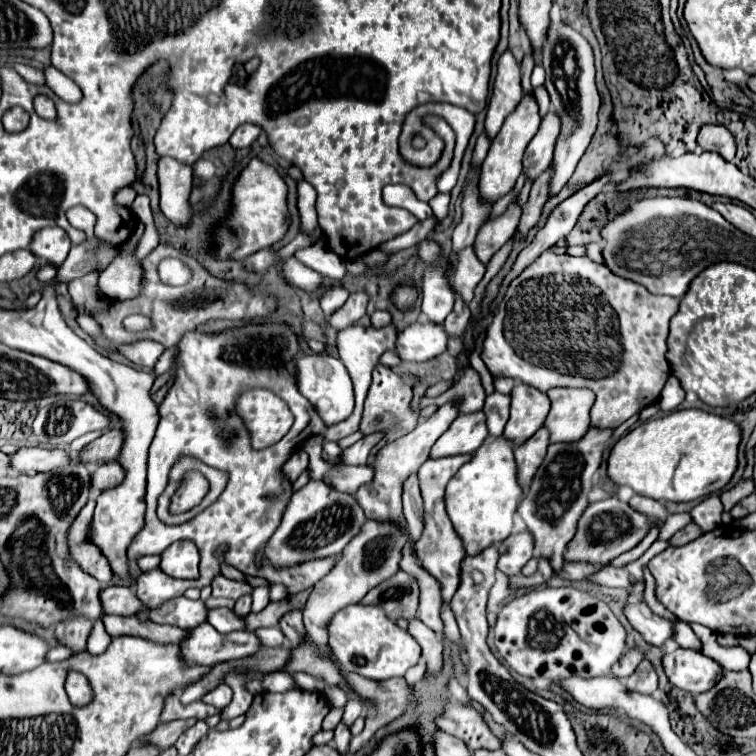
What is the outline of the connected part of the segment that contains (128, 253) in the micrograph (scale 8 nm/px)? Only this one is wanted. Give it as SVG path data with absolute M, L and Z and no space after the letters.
M138 222L131 234L131 238L121 246L121 252L115 260L101 272L99 286L105 296L111 300L125 300L137 298L143 290L143 266L135 256L137 244L145 230L143 223Z

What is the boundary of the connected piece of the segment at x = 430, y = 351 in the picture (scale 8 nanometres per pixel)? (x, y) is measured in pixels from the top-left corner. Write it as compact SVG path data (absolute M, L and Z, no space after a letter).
M415 322L411 326L407 326L395 344L395 354L403 360L403 362L425 362L435 358L437 354L441 354L447 346L447 334L443 330L443 326L433 326L431 322Z

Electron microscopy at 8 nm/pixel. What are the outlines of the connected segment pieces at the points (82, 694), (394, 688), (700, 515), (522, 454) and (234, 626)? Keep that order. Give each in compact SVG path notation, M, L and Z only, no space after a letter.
M69 670L67 672L67 682L65 682L65 688L67 688L67 696L69 700L75 704L75 706L87 706L89 702L93 702L93 688L89 684L89 680L85 676L81 676L79 672L75 670Z
M345 672L345 676L349 678L349 686L353 686L353 690L357 690L363 700L375 702L375 706L365 704L367 708L365 730L359 736L351 738L349 752L357 754L379 728L403 716L407 708L417 700L413 688L405 682L405 678L393 678L389 682L369 682L369 678L359 678L359 674Z
M717 494L705 498L703 502L699 502L691 512L693 522L703 530L703 532L711 532L721 524L721 516L723 516L723 506Z
M545 428L537 430L529 442L515 448L515 462L517 462L517 482L523 490L527 490L533 482L535 472L539 470L541 462L545 460L549 448L549 432Z
M229 608L209 610L207 622L211 626L215 626L215 630L221 632L221 634L229 634L229 632L235 632L235 630L245 630L245 618L243 616L237 616Z

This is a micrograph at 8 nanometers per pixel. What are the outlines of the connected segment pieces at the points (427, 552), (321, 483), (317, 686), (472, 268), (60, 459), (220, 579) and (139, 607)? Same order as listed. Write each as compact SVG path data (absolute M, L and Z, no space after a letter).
M471 454L439 458L435 462L425 462L417 474L419 484L421 484L421 498L423 498L425 512L423 512L423 532L421 532L419 540L415 542L415 550L417 550L417 558L419 558L421 566L439 582L443 602L451 602L453 594L457 592L457 586L461 580L461 562L467 556L463 546L461 546L461 540L457 538L457 534L453 534L453 526L449 522L449 516L445 514L443 492L445 492L447 482L455 476L455 472L469 460L471 460Z
M311 480L291 496L279 528L267 542L265 554L275 566L293 566L297 562L341 554L343 548L361 532L365 522L367 516L353 496L341 494L325 480Z
M293 674L293 678L305 690L323 690L325 688L325 684L321 680L315 680L313 676L307 676L307 674Z
M473 248L463 250L459 254L457 276L453 276L453 282L455 282L459 294L465 302L473 300L473 290L481 282L483 274L485 274L485 266L481 266L481 262L477 262L477 258L473 254Z
M21 448L11 456L11 468L29 475L35 472L49 472L55 466L69 464L69 452L63 448Z
M215 576L211 588L215 598L233 598L233 600L251 592L251 586L247 582L233 582L233 580L227 580L225 576Z
M107 586L101 590L101 602L105 614L119 614L119 616L141 616L147 614L149 608L137 596L131 588L125 586Z

